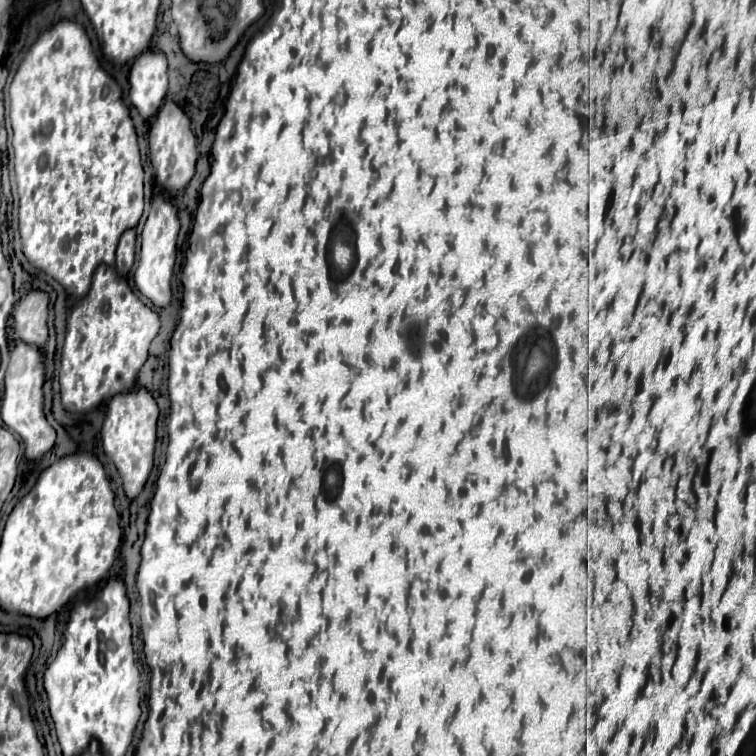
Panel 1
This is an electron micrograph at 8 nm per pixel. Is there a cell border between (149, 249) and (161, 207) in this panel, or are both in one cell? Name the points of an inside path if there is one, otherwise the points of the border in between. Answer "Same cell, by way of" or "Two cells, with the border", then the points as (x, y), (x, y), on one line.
Same cell, by way of (152, 236)

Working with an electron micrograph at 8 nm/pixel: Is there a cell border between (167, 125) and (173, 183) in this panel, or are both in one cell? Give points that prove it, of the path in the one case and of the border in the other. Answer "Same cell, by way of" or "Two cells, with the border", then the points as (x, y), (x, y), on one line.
Same cell, by way of (179, 164)

